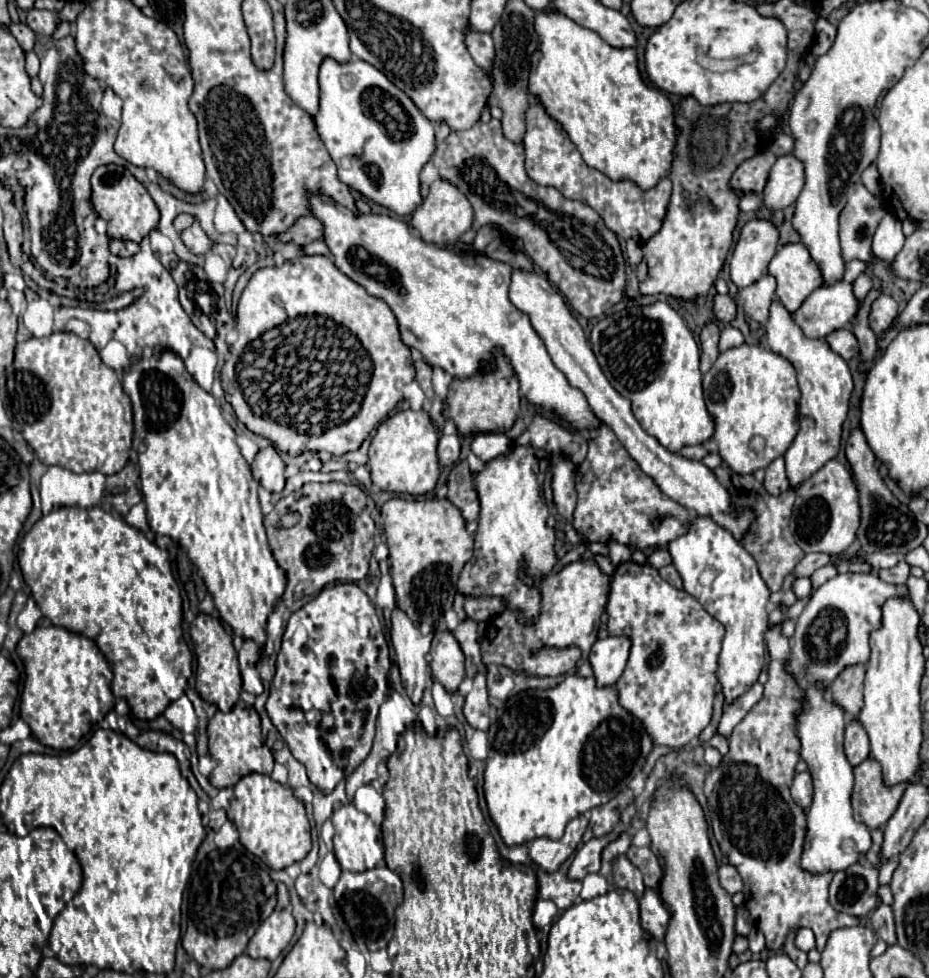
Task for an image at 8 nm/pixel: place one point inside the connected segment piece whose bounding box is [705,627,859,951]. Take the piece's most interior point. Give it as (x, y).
(763, 830)

